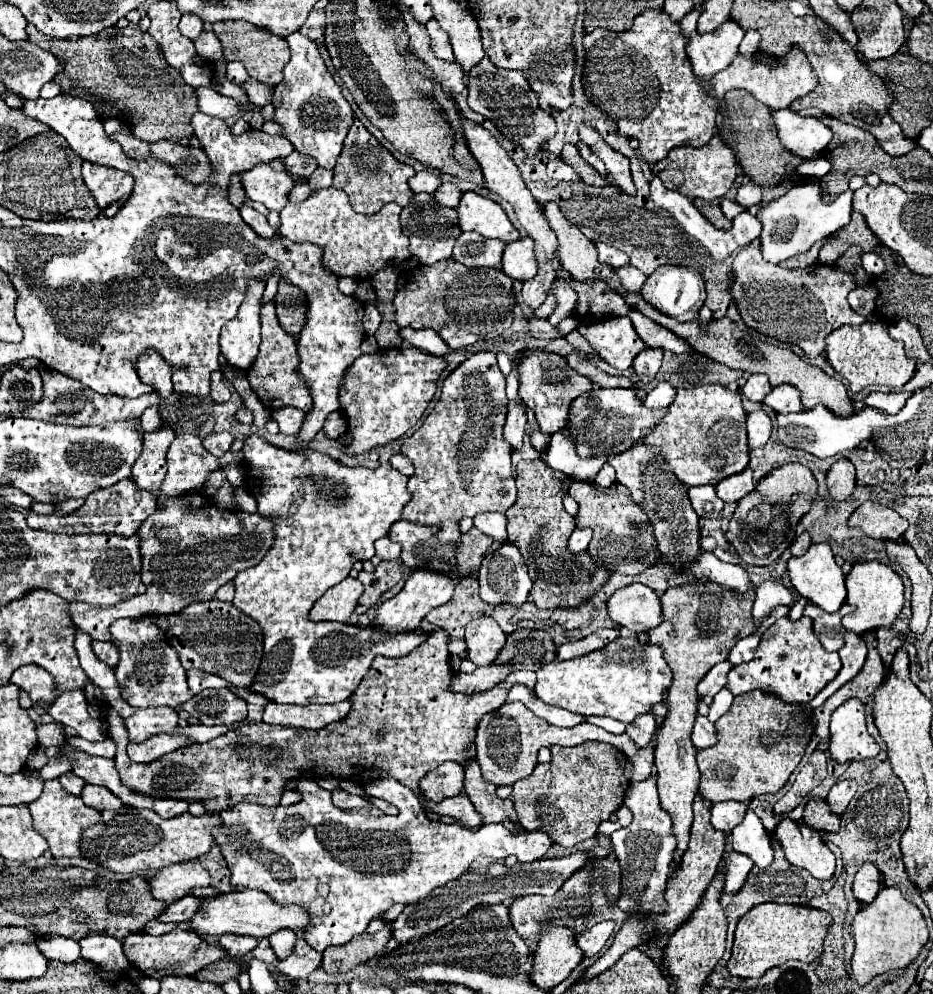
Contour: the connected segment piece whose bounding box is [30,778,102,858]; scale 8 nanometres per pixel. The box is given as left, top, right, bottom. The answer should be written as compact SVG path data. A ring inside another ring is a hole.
M58 778L46 782L44 792L40 794L40 798L30 804L30 812L32 812L32 818L34 818L36 830L40 830L40 834L44 834L44 838L48 840L48 846L50 846L50 852L52 852L54 858L82 856L80 854L80 834L82 834L82 830L86 826L94 826L94 824L102 822L100 812L86 806L80 800L80 796L68 794L62 788L62 784L58 782Z

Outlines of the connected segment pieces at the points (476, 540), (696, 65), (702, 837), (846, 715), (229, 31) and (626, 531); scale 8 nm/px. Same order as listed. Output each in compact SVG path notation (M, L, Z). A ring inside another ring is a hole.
M398 520L392 524L388 536L394 542L402 544L402 554L400 560L404 566L416 570L416 568L424 568L424 570L432 570L432 572L440 572L440 574L448 574L450 578L462 580L466 576L476 576L482 564L484 554L492 548L494 540L486 534L482 534L478 528L472 528L468 534L460 536L458 546L444 546L438 540L438 530L440 526L424 526L424 524L416 524L416 522L406 522L406 520Z
M700 6L688 13L684 20L680 20L680 28L690 40L686 52L690 56L692 70L696 72L696 78L702 88L708 92L710 78L730 66L730 62L736 58L738 46L744 38L744 30L736 26L736 22L728 20L724 22L724 26L720 26L720 30L714 30L712 34L698 34L697 20L702 11L703 7Z
M698 794L694 798L694 824L692 824L692 834L690 834L690 844L688 850L684 852L684 860L680 864L680 868L670 876L668 880L668 890L666 890L666 902L668 902L668 912L662 916L648 916L642 920L626 920L622 930L618 932L618 936L614 938L614 944L608 948L608 952L604 952L604 956L590 966L584 978L594 978L598 974L602 974L604 970L608 970L610 966L616 964L616 960L630 948L636 948L638 944L646 942L652 934L674 934L674 930L694 912L694 908L698 906L704 890L708 888L712 876L716 874L720 860L724 856L724 848L726 848L726 834L720 830L714 830L714 826L710 826L710 804Z
M850 698L834 710L828 752L836 762L866 760L880 752L880 746L866 730L864 706L858 698Z
M218 22L214 24L214 34L220 38L224 56L228 62L242 62L248 74L268 86L276 86L282 82L282 68L290 60L290 48L284 38L264 32L248 22Z
M574 480L568 494L580 506L576 526L590 526L594 530L588 552L598 566L620 574L640 574L658 562L660 550L654 538L654 528L646 512L632 500L626 486L616 482L610 488L602 488L598 484Z

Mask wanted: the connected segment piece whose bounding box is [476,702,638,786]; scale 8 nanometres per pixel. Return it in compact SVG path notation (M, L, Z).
M506 702L504 706L496 708L494 712L486 714L476 730L476 760L480 762L482 776L486 782L492 782L496 786L510 786L520 778L526 778L532 774L534 766L538 764L536 756L542 746L578 746L588 740L608 742L622 750L628 758L638 752L638 746L628 738L628 734L616 736L610 734L594 724L580 724L574 728L558 728L548 724L544 718L534 716L532 710L528 710L522 702Z

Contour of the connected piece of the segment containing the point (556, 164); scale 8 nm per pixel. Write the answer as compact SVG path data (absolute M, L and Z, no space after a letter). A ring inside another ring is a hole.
M554 158L554 160L548 162L548 176L556 178L556 180L566 180L566 182L580 180L576 170L572 166L568 166L566 162L562 162L560 158Z

